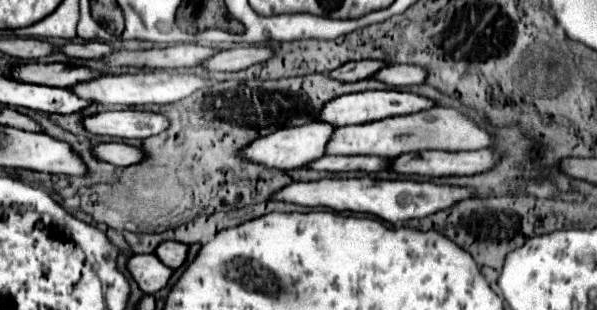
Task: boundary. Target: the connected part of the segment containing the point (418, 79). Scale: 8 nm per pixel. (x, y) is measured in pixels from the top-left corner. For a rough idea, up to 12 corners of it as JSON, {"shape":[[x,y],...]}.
{"shape":[[392,64],[372,78],[388,86],[424,84],[426,70],[420,66]]}

